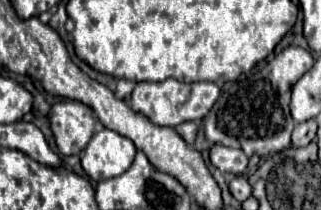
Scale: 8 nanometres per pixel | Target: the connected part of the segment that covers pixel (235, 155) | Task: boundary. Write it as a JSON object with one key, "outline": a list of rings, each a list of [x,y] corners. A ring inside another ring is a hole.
{"outline":[[[213,145],[211,147],[211,163],[223,171],[223,173],[233,173],[233,175],[243,175],[247,169],[247,155],[241,149],[231,149],[223,145]]]}

